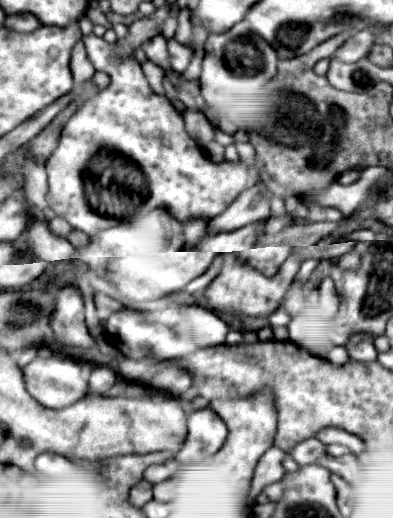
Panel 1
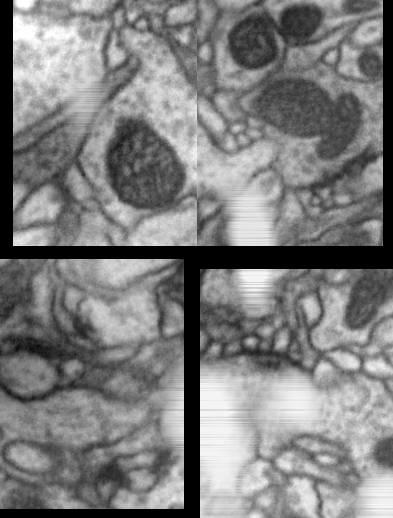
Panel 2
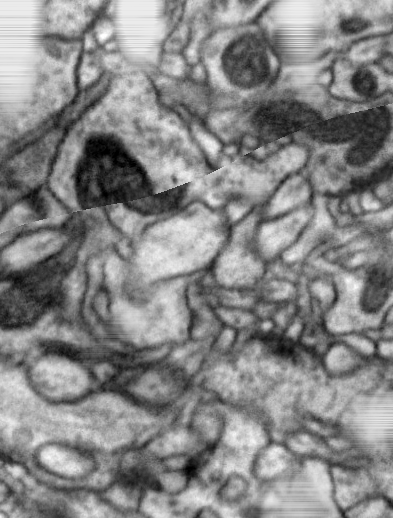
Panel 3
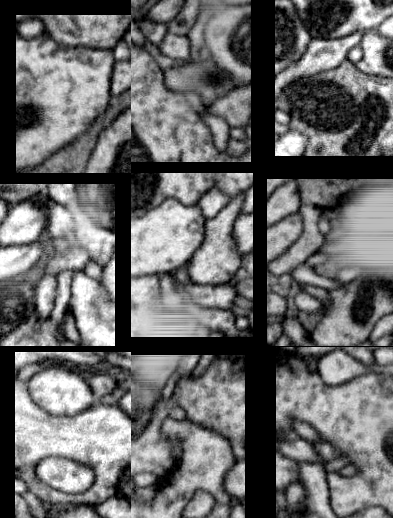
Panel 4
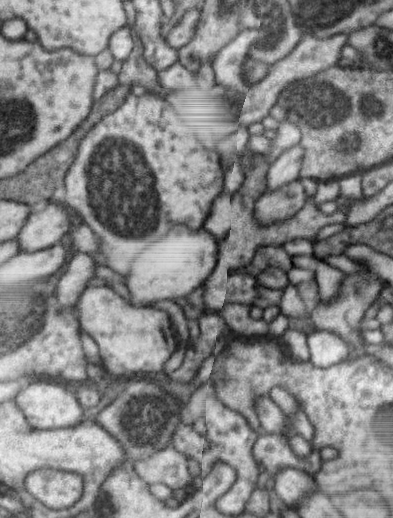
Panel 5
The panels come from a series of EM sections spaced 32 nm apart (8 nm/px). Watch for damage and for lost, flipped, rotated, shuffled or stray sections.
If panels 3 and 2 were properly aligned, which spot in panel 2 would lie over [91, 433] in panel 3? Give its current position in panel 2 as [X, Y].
[61, 430]

